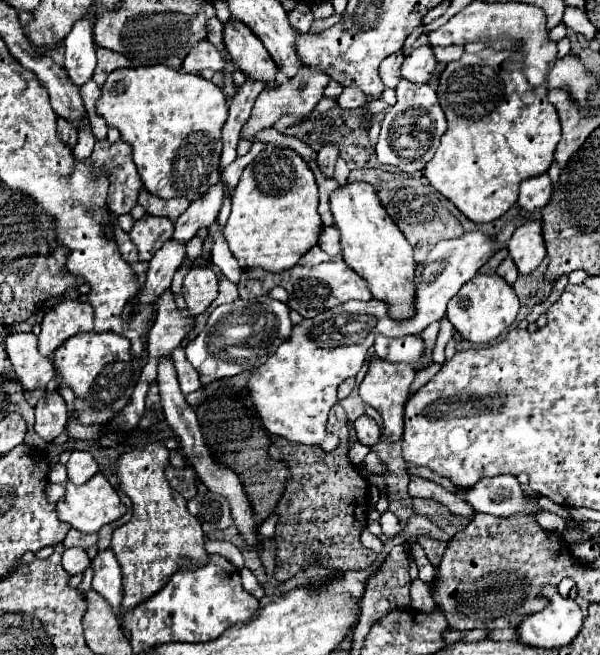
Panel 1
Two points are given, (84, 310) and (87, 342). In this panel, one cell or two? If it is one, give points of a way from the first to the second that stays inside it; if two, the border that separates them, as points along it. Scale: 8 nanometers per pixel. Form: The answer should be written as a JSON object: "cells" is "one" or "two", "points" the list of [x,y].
{"cells":"two","points":[[50,357],[59,346],[62,346],[66,339],[93,330]]}

